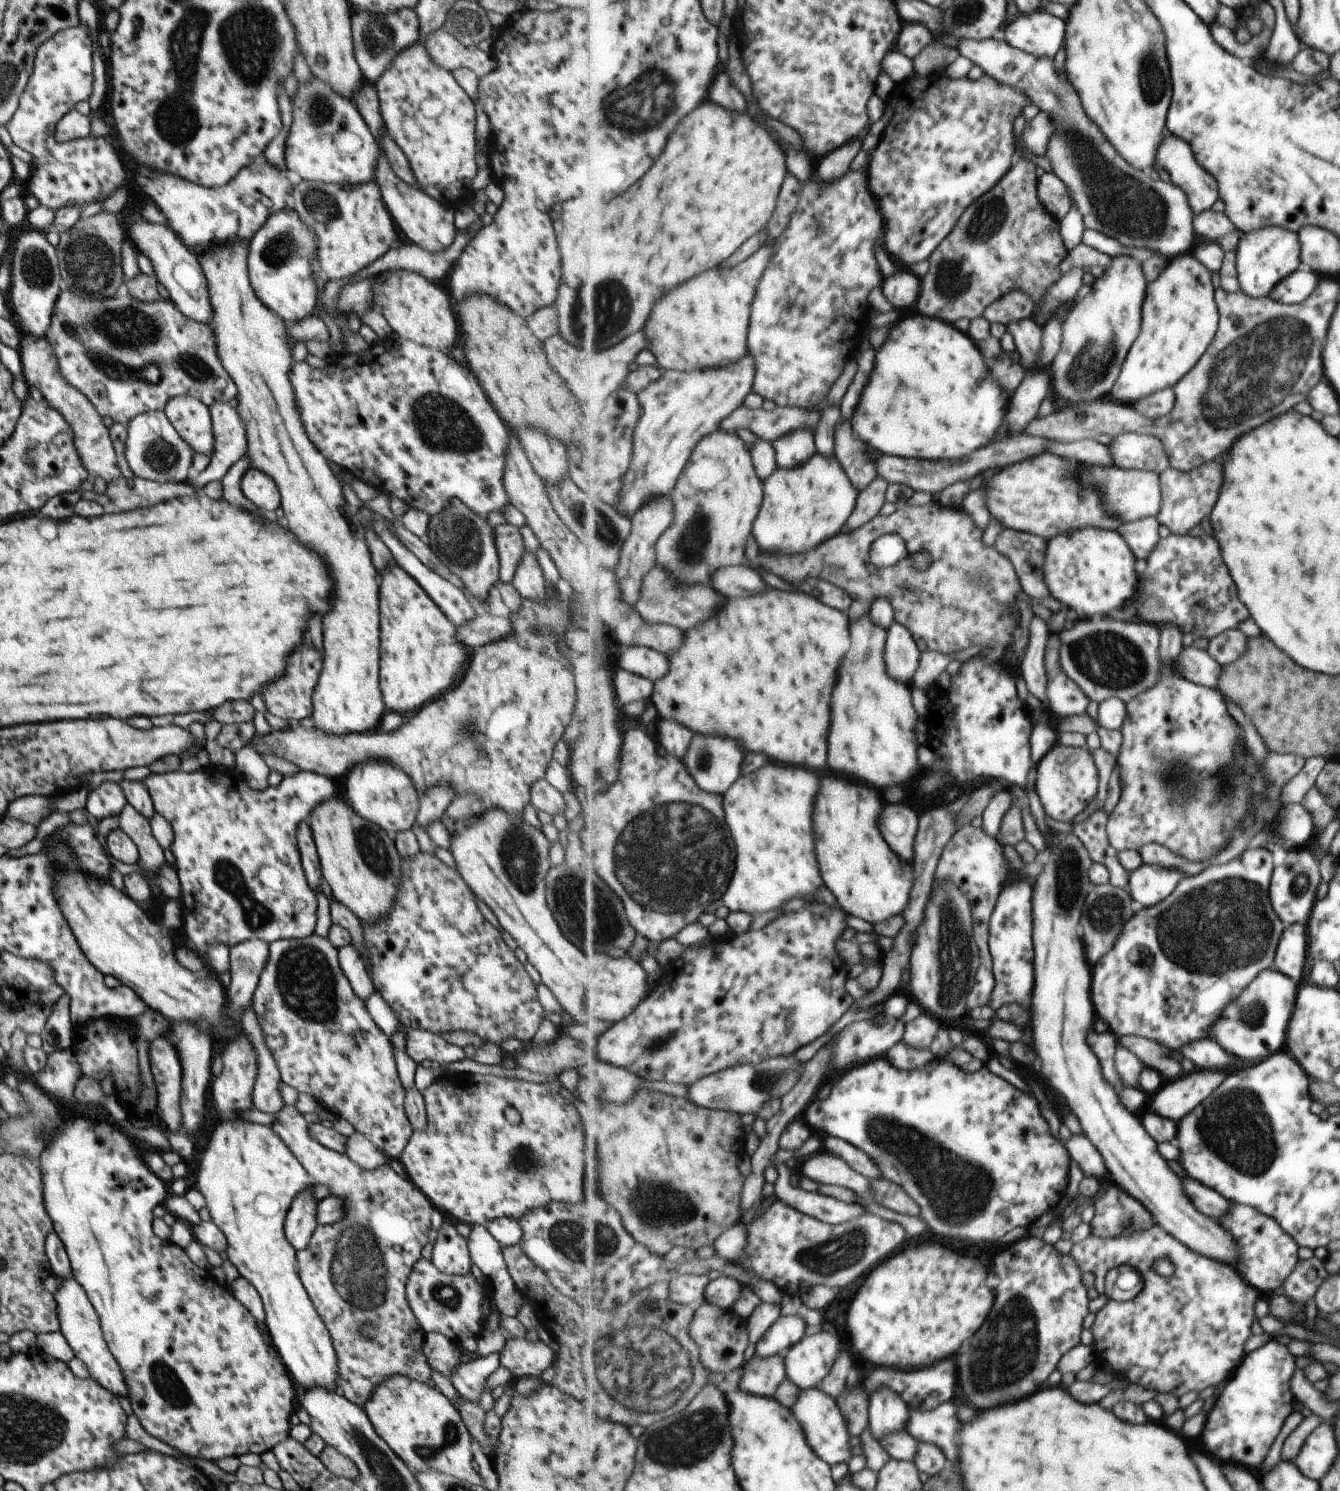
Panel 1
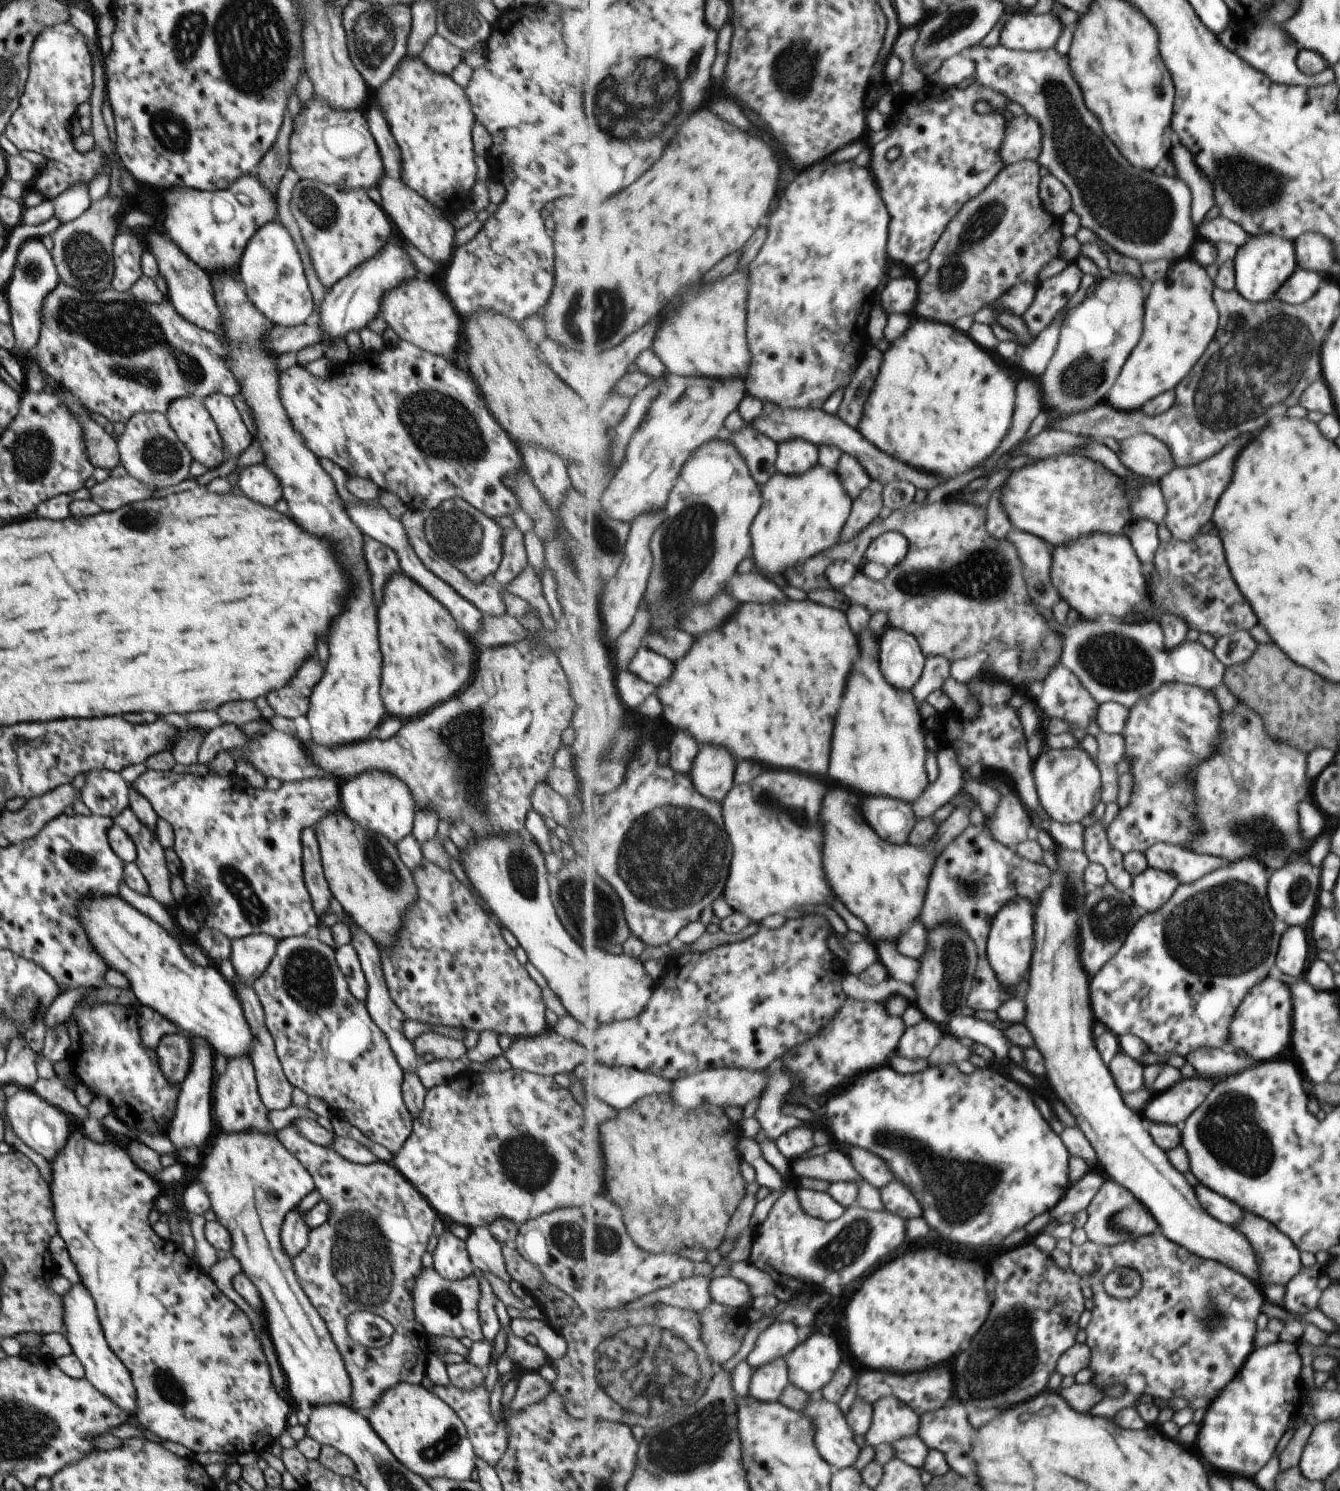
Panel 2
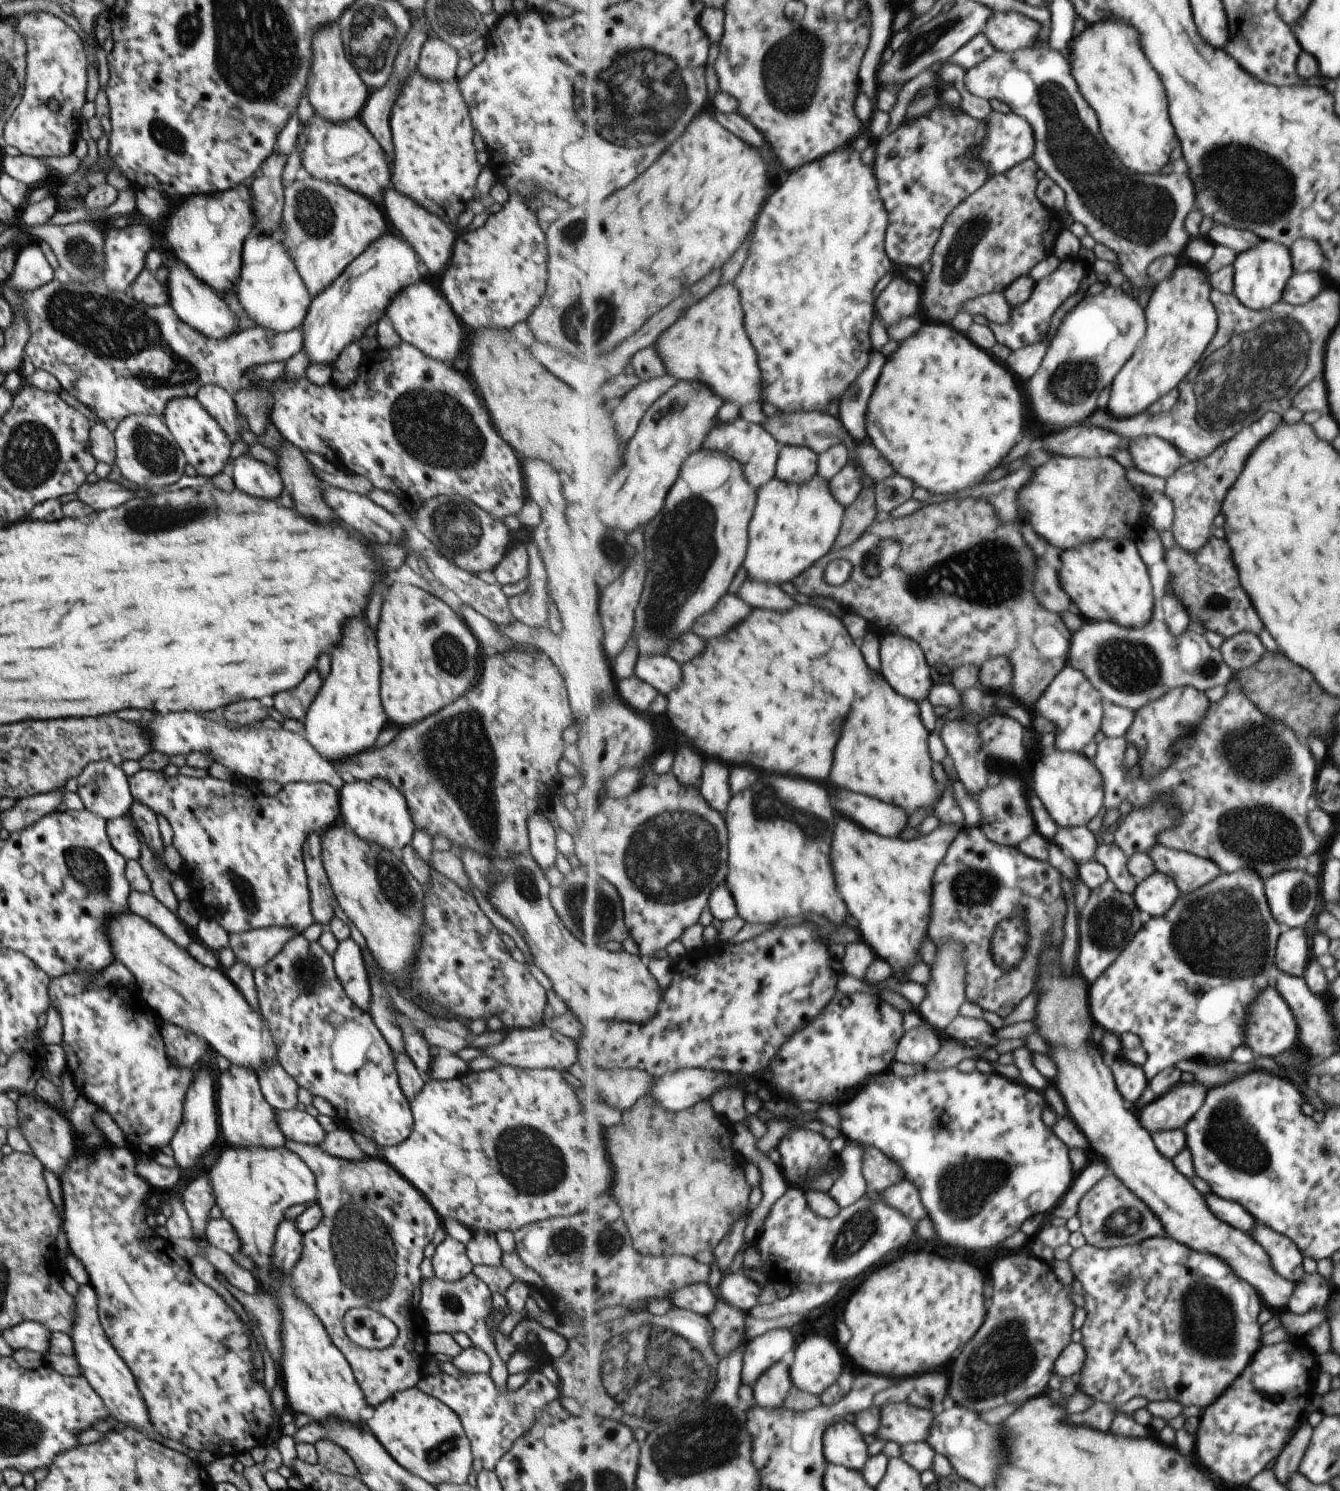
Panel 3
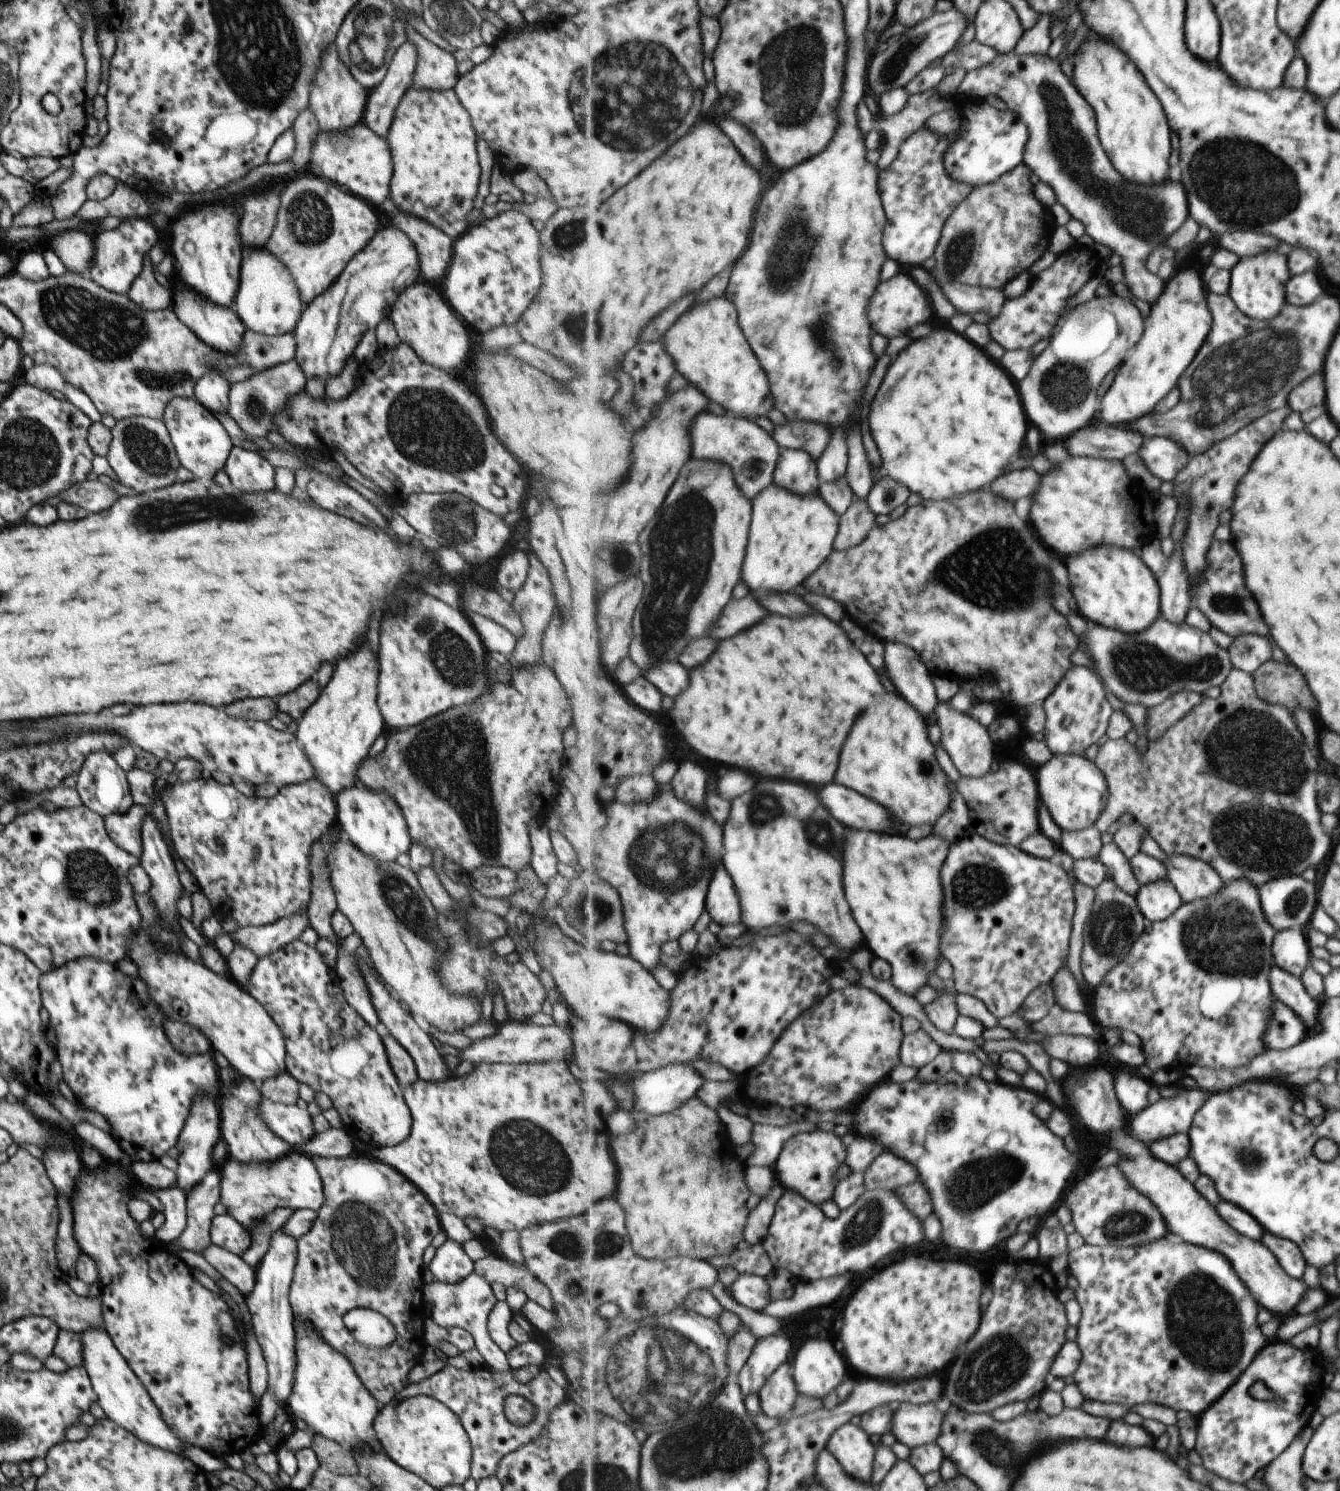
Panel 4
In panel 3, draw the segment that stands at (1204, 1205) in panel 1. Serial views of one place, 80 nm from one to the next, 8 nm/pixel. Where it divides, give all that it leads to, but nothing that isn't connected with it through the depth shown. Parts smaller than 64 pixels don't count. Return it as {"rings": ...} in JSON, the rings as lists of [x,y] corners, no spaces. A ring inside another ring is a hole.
{"rings":[[[1212,1192],[1209,1193],[1206,1198],[1209,1208],[1213,1210],[1216,1218],[1223,1220],[1223,1222],[1228,1223],[1247,1234],[1251,1232],[1254,1219],[1239,1202],[1223,1199]]]}

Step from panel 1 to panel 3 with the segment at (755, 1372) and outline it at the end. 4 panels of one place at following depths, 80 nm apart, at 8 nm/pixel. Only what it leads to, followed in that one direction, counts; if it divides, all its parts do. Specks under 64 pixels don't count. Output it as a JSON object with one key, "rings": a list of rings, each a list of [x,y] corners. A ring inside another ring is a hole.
{"rings":[[[784,1360],[767,1370],[757,1384],[752,1388],[756,1403],[765,1410],[779,1410],[783,1408],[783,1402],[794,1386],[790,1361]]]}

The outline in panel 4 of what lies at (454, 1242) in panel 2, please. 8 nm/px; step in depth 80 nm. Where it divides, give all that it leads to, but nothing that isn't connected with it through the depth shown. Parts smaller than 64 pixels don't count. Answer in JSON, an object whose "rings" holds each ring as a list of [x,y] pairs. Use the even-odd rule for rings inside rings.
{"rings":[[[448,1239],[435,1250],[435,1256],[428,1265],[432,1280],[443,1284],[460,1282],[473,1272],[473,1268],[474,1263],[467,1257],[461,1245]]]}

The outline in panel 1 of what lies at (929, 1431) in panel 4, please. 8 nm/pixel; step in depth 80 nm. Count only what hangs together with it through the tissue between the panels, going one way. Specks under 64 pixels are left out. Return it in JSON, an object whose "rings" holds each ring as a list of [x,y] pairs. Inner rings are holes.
{"rings":[[[887,1387],[877,1389],[870,1396],[870,1429],[880,1440],[892,1432],[906,1430],[910,1408],[900,1394]]]}

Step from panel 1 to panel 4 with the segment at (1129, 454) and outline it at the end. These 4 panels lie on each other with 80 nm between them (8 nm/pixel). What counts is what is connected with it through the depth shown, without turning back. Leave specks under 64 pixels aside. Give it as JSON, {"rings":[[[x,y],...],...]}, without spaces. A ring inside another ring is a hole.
{"rings":[[[1161,436],[1147,437],[1138,454],[1149,472],[1161,481],[1174,481],[1191,460],[1179,443]]]}

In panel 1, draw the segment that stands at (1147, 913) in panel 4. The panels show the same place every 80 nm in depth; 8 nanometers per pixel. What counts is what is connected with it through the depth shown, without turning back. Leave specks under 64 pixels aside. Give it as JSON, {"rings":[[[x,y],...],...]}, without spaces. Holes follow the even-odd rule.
{"rings":[[[1144,863],[1130,874],[1130,894],[1141,906],[1151,907],[1165,901],[1186,878],[1180,867]]]}

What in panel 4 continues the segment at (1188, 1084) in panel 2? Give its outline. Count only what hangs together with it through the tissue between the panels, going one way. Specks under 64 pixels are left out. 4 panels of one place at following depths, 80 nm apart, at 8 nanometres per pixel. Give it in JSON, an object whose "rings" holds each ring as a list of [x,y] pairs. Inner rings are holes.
{"rings":[[[1179,1086],[1181,1092],[1173,1098],[1161,1098],[1139,1112],[1131,1126],[1143,1142],[1155,1142],[1179,1133],[1189,1133],[1195,1114],[1207,1103],[1207,1094],[1199,1088],[1189,1090]]]}

